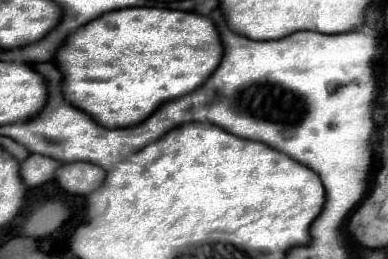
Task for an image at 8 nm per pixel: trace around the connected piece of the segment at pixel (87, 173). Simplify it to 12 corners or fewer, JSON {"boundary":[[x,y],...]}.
{"boundary":[[94,163],[60,165],[54,181],[72,195],[88,195],[106,171]]}

